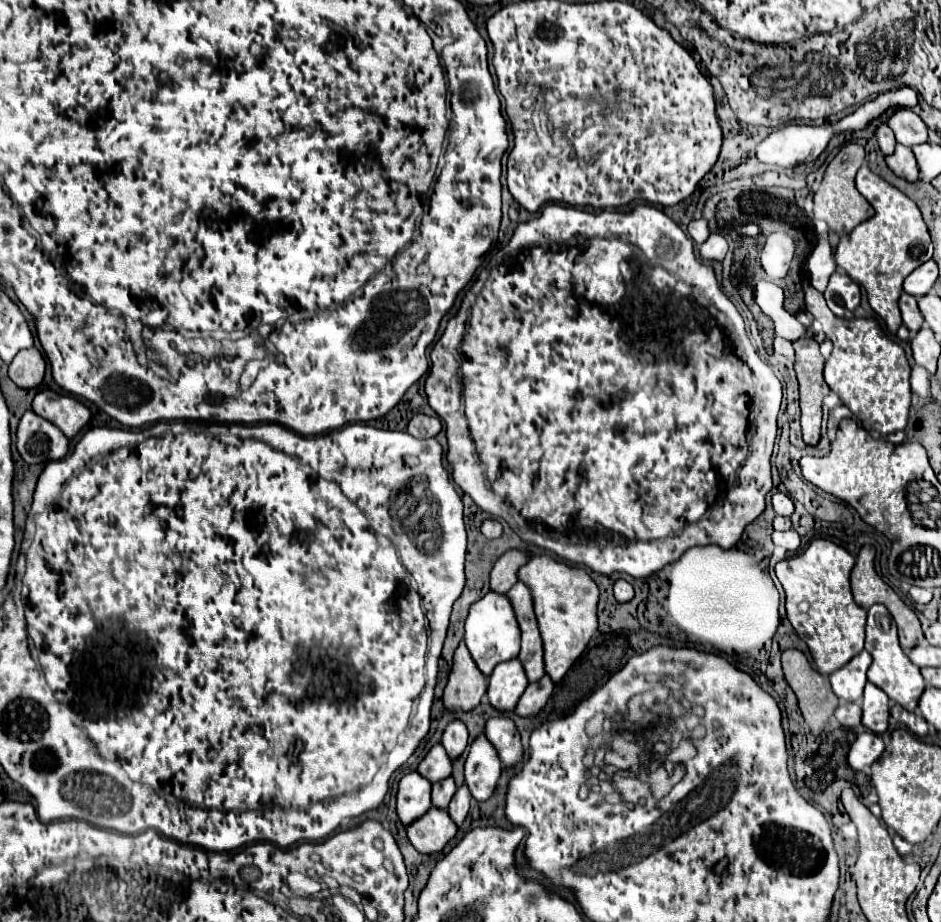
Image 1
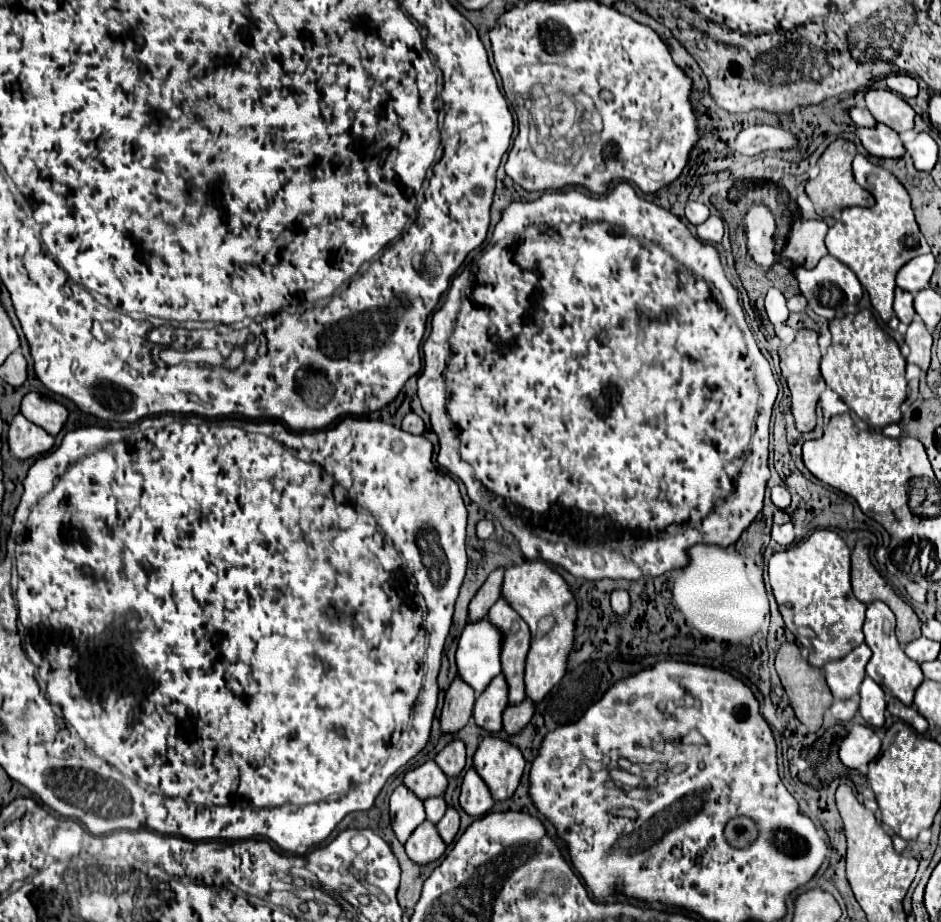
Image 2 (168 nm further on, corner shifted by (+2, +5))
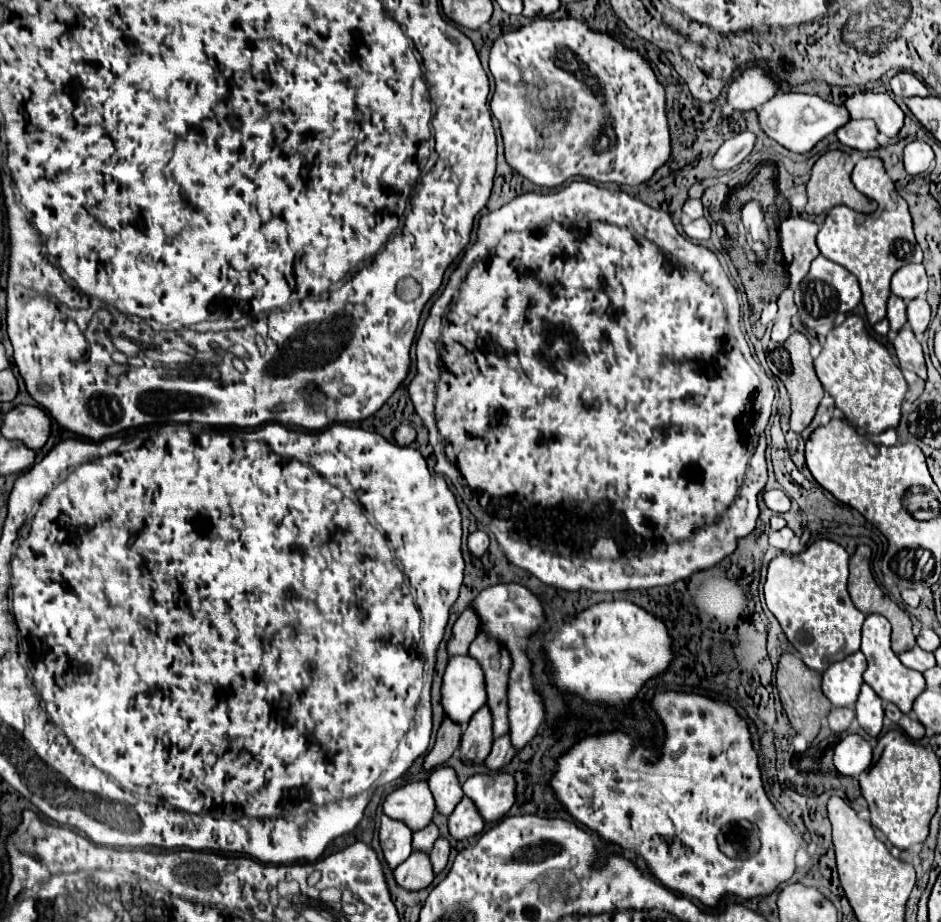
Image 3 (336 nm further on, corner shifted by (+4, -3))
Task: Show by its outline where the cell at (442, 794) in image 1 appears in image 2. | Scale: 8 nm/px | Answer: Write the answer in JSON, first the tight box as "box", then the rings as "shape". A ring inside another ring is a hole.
{"box":[425,796,447,824],"shape":[[[435,796],[435,798],[429,798],[425,800],[425,812],[427,812],[427,820],[431,820],[433,824],[437,824],[443,814],[447,810],[447,802],[443,796]]]}

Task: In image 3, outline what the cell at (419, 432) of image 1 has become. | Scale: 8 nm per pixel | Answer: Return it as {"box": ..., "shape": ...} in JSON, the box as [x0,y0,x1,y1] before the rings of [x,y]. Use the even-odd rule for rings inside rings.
{"box":[395,426,415,446],"shape":[[[399,426],[395,430],[395,442],[399,446],[409,446],[411,442],[415,442],[415,430],[411,426]]]}

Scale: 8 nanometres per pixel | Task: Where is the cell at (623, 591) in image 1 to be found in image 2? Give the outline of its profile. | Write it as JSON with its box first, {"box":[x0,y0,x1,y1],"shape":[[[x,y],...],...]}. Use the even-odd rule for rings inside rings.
{"box":[611,590,629,614],"shape":[[[613,590],[611,592],[611,608],[617,614],[625,614],[629,610],[629,594],[625,590]]]}

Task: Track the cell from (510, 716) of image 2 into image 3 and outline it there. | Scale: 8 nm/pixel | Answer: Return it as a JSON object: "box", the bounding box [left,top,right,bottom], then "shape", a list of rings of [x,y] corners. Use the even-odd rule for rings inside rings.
{"box":[485,734,515,770],"shape":[[[505,734],[503,738],[499,738],[499,740],[495,740],[493,742],[493,748],[491,748],[491,754],[487,756],[487,760],[485,760],[485,766],[489,768],[489,770],[501,770],[505,764],[509,764],[511,762],[511,758],[515,756],[515,750],[513,750],[513,746],[511,746],[511,742],[509,742],[509,734]]]}

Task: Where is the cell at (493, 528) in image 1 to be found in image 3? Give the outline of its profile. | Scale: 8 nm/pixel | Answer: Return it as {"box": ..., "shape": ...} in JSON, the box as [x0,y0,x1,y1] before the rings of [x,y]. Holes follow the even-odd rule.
{"box":[467,530,489,558],"shape":[[[477,530],[477,532],[469,534],[469,538],[467,538],[467,546],[469,546],[469,552],[471,552],[473,556],[479,558],[479,556],[483,556],[485,550],[489,548],[489,536],[487,536],[485,532]]]}

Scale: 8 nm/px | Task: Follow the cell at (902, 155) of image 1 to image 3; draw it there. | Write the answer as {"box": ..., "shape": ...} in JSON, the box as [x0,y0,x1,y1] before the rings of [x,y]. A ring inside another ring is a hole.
{"box":[835,120,879,152],"shape":[[[849,120],[835,134],[837,134],[841,144],[845,144],[853,150],[867,152],[867,150],[875,150],[879,146],[877,140],[875,140],[875,136],[879,132],[877,132],[877,126],[871,120]]]}

